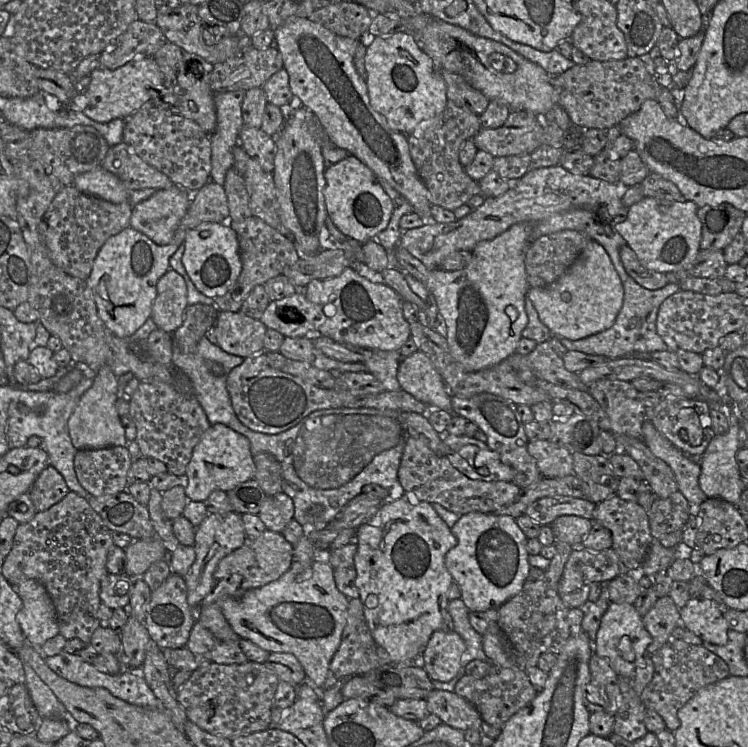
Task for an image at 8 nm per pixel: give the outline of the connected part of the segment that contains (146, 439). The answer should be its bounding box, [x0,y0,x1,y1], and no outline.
[129,382,210,477]

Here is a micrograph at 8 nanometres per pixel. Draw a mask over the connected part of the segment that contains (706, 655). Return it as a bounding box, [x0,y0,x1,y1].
[640,639,730,731]

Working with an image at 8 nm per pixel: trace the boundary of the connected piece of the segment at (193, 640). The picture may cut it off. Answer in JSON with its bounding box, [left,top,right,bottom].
[186,621,249,664]

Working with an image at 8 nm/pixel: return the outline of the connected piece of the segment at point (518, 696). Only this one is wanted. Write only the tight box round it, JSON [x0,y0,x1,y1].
[454,667,538,729]

